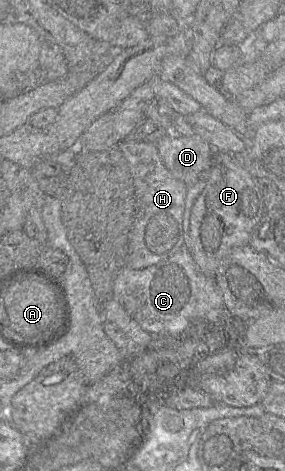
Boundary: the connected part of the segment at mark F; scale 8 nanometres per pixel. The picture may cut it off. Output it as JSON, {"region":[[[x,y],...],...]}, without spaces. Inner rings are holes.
{"region":[[[213,151],[213,165],[208,172],[205,188],[192,206],[189,232],[185,242],[199,269],[214,280],[221,260],[233,248],[248,245],[252,231],[264,213],[264,199],[257,178],[236,162],[232,154]]]}

